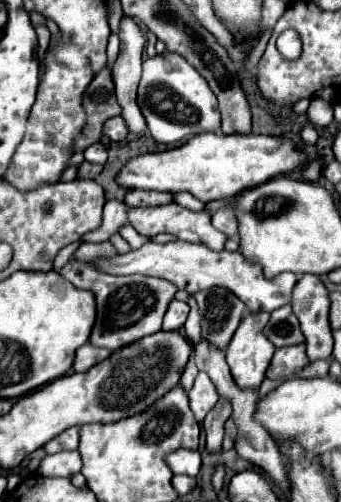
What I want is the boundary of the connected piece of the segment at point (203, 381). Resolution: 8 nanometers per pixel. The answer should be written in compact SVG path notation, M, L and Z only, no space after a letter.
M199 371L193 389L189 391L189 405L191 411L195 415L195 419L201 423L205 419L205 415L213 409L213 405L217 403L219 393L213 385L213 381L209 379L209 375L205 375L203 371Z

